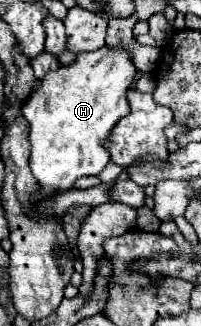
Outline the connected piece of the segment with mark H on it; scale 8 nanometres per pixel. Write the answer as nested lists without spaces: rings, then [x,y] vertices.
[[[108,45],[98,51],[78,53],[74,63],[62,65],[58,71],[46,73],[46,79],[40,79],[22,113],[30,123],[30,165],[42,193],[72,189],[76,179],[98,175],[106,167],[110,153],[104,141],[112,127],[130,113],[126,93],[134,79],[136,67],[130,53],[124,47],[110,49]]]

